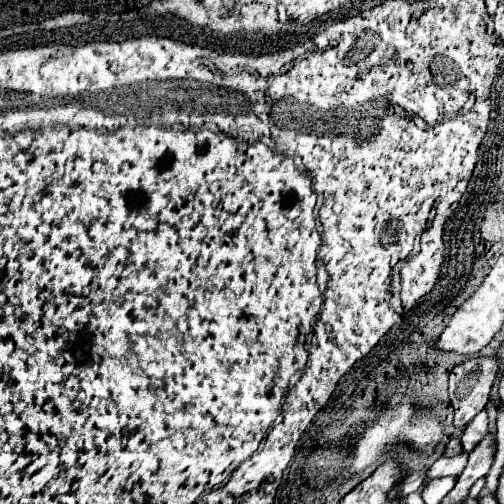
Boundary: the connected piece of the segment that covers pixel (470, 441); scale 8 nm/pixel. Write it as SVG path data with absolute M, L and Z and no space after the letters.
M483 410L483 412L479 412L469 424L467 424L467 428L465 428L465 432L463 432L463 436L461 436L461 446L463 446L463 452L467 452L469 454L469 450L471 448L475 448L479 442L481 442L481 438L483 438L483 434L487 432L487 412Z

